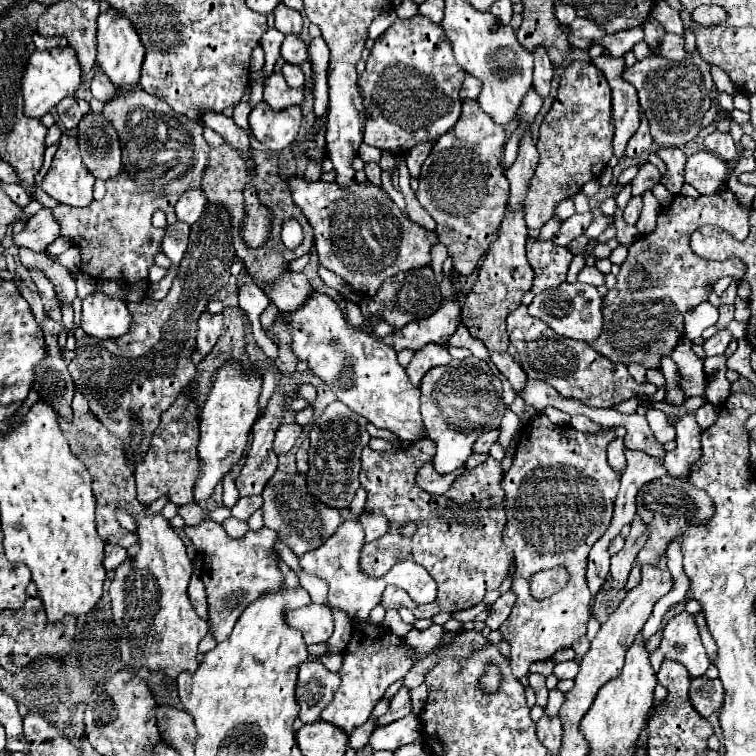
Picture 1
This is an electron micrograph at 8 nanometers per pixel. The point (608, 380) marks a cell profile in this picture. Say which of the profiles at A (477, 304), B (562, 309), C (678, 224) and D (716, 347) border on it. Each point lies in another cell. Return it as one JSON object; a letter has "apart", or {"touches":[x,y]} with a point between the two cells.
{"A":{"touches":[505,322]},"B":{"touches":[553,329]},"C":{"touches":[606,356]},"D":"apart"}

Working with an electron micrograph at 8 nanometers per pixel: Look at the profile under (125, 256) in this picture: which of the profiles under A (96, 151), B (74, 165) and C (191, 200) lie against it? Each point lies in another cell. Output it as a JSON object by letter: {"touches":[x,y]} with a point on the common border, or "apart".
{"A":{"touches":[119,144]},"B":{"touches":[75,206]},"C":{"touches":[178,198]}}

